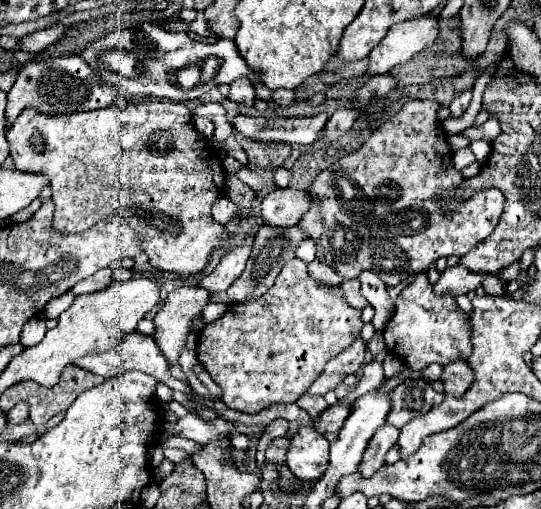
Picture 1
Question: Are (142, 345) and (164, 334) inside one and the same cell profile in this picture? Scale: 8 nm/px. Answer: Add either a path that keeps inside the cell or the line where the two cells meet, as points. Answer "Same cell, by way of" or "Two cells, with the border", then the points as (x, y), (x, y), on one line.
Two cells, with the border (152, 337), (156, 341), (158, 348), (164, 353), (168, 364), (171, 365), (172, 376), (179, 378), (189, 385)

